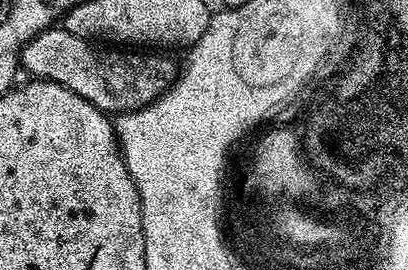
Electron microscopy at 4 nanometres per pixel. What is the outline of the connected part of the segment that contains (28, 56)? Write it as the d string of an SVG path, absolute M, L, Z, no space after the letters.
M63 25L51 26L34 36L22 48L20 53L20 65L23 73L28 73L33 79L41 82L53 82L70 88L82 100L92 102L98 109L112 116L120 116L125 112L141 110L143 106L151 106L169 86L172 85L178 74L178 66L168 58L159 58L156 52L137 52L132 48L109 48L104 44L97 44L86 38L74 36Z

